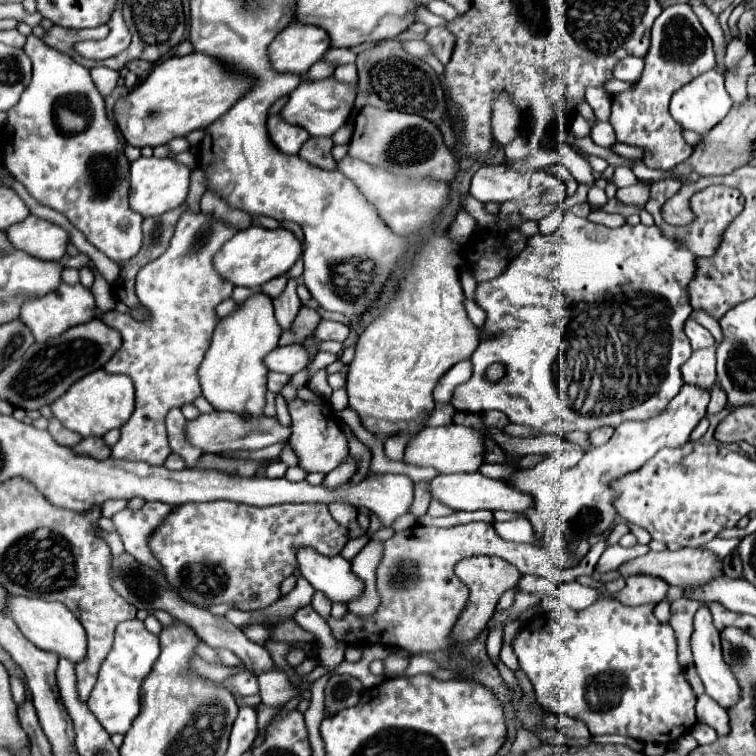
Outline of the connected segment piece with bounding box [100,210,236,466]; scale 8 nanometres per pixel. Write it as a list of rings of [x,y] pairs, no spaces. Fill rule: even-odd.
[[[186,210],[176,224],[168,250],[158,260],[148,262],[136,276],[136,294],[142,304],[148,304],[152,316],[140,322],[128,314],[102,314],[100,320],[122,334],[122,346],[106,362],[104,370],[130,376],[136,388],[136,408],[120,430],[122,436],[112,448],[112,458],[164,466],[164,460],[170,456],[164,420],[170,408],[194,402],[202,394],[198,368],[210,348],[212,330],[218,322],[214,308],[230,298],[234,290],[230,282],[216,274],[212,258],[234,234],[234,228],[212,216]]]

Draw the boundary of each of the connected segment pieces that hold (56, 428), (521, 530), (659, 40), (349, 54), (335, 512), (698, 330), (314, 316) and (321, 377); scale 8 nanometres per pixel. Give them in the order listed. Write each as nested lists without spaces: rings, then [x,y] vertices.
[[[50,418],[48,432],[50,432],[50,436],[52,436],[60,446],[68,446],[68,448],[72,448],[74,444],[78,444],[78,442],[82,440],[80,434],[70,432],[68,428],[62,428],[62,424],[60,424],[56,418]]]
[[[520,516],[508,522],[496,522],[494,524],[496,532],[504,538],[504,540],[512,540],[512,542],[532,542],[534,540],[534,532],[532,532],[532,524]]]
[[[672,4],[662,10],[652,26],[652,46],[644,60],[646,68],[642,80],[636,82],[636,88],[632,92],[620,92],[612,98],[610,124],[618,142],[644,146],[648,150],[644,158],[646,166],[670,170],[682,164],[694,150],[686,144],[682,126],[678,126],[668,112],[670,96],[684,84],[714,68],[712,40],[688,4]]]
[[[334,48],[326,52],[328,62],[354,62],[356,54],[350,48]]]
[[[334,502],[334,504],[330,504],[330,506],[328,506],[328,510],[330,510],[332,518],[334,518],[338,524],[346,526],[352,534],[360,534],[360,528],[358,528],[358,522],[356,522],[358,512],[356,512],[356,508],[354,508],[354,506]]]
[[[688,320],[688,322],[686,322],[686,336],[688,336],[690,342],[692,342],[692,350],[710,348],[710,346],[716,344],[714,336],[712,336],[706,328],[702,328],[700,324],[696,324],[694,320]]]
[[[302,306],[298,316],[294,318],[292,326],[288,330],[282,332],[280,336],[280,346],[288,346],[288,344],[302,344],[302,340],[306,340],[308,336],[314,334],[318,322],[320,322],[320,314],[312,308],[306,308]]]
[[[322,368],[322,370],[318,370],[312,378],[310,378],[310,382],[308,382],[308,388],[314,392],[314,394],[320,394],[322,398],[330,398],[330,394],[332,394],[332,388],[328,386],[328,382],[326,382],[326,370]]]

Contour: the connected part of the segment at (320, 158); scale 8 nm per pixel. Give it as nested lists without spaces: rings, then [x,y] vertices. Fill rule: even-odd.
[[[308,138],[306,144],[300,148],[300,158],[308,160],[310,164],[324,168],[324,170],[334,170],[336,162],[332,158],[332,140],[330,138]]]

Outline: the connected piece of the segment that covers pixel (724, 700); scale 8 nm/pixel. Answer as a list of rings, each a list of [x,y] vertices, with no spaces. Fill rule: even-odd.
[[[700,608],[694,614],[694,630],[692,630],[692,636],[690,636],[690,644],[692,644],[692,652],[694,652],[694,666],[696,666],[696,672],[698,672],[700,680],[706,686],[706,694],[712,700],[716,700],[722,708],[734,706],[734,702],[738,702],[738,682],[734,680],[730,668],[726,668],[726,664],[722,660],[718,630],[712,622],[712,616],[710,616],[708,608]]]

